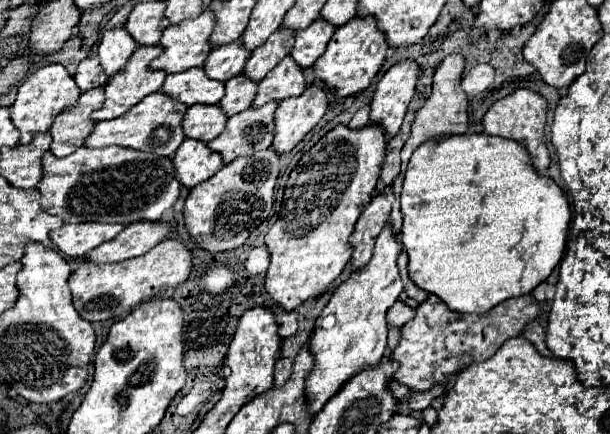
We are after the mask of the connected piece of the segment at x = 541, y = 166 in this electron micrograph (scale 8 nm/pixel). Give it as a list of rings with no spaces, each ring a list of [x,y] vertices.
[[[516,89],[514,93],[510,93],[504,99],[496,101],[488,109],[488,113],[484,115],[484,121],[482,121],[484,133],[518,141],[520,145],[524,145],[528,149],[536,171],[544,173],[550,167],[550,161],[552,161],[548,145],[546,145],[546,133],[544,133],[544,129],[546,129],[546,113],[548,113],[548,107],[546,107],[544,97],[540,97],[538,93],[534,93],[530,89]]]

